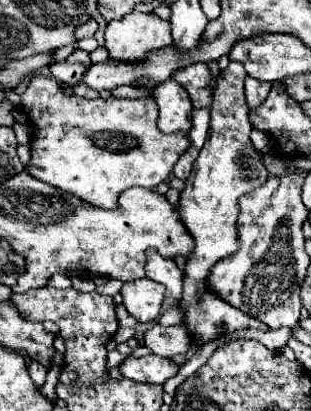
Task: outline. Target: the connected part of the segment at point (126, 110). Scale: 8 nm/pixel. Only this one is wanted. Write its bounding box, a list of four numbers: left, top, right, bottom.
[22,76,190,210]

